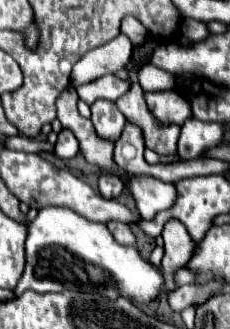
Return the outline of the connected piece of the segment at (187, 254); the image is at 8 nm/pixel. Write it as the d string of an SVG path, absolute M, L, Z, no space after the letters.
M177 220L167 222L163 230L163 240L165 240L165 254L161 262L161 272L165 278L165 292L173 292L177 290L175 272L187 266L187 262L193 258L197 250L197 244L195 240L189 238L187 228Z

